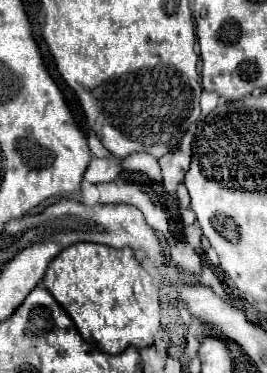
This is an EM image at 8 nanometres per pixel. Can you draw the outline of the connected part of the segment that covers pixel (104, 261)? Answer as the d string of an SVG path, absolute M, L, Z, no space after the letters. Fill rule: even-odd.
M96 243L70 245L48 265L42 285L64 307L84 341L100 351L114 355L130 345L144 349L154 343L160 329L160 295L130 247L112 249Z

